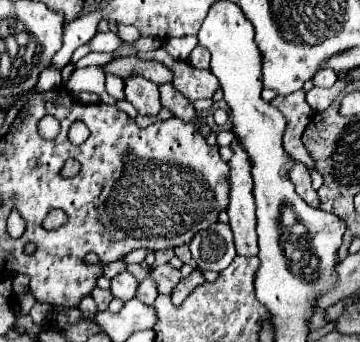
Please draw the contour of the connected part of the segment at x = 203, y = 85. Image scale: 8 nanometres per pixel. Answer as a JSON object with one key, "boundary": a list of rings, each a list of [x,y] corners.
{"boundary":[[[163,47],[149,51],[149,53],[137,53],[137,57],[143,61],[159,61],[165,67],[171,67],[173,87],[181,91],[189,101],[209,99],[219,87],[217,77],[211,71],[199,71],[185,61],[175,61]]]}

